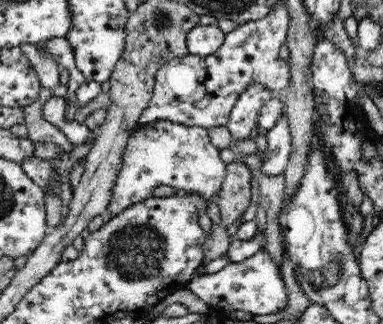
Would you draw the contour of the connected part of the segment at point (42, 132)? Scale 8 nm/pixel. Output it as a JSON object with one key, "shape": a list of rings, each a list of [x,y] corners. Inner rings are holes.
{"shape":[[[42,88],[39,100],[31,106],[22,108],[23,123],[27,127],[28,138],[31,141],[49,142],[58,147],[63,154],[73,153],[76,145],[71,144],[69,139],[53,125],[49,124],[42,115],[43,103],[52,97],[54,93],[47,88]]]}

